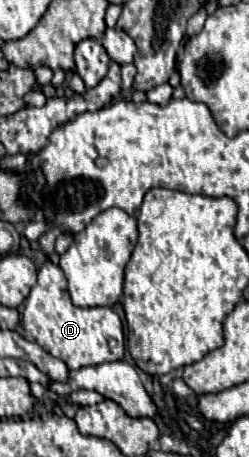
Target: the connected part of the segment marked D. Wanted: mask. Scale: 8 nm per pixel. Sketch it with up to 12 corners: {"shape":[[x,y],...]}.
{"shape":[[39,268],[21,324],[71,370],[121,360],[111,308],[73,306],[63,270]]}

